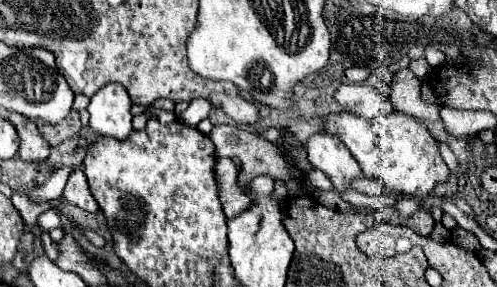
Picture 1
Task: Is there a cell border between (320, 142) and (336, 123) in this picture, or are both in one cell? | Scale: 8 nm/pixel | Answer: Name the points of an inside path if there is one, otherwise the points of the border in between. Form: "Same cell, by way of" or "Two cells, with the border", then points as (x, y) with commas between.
Two cells, with the border (322, 130), (340, 137), (340, 140), (348, 147), (352, 156), (358, 161), (362, 175)

